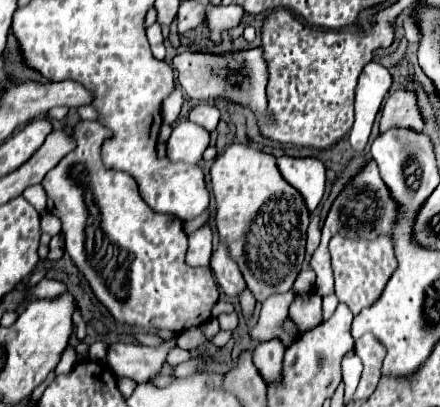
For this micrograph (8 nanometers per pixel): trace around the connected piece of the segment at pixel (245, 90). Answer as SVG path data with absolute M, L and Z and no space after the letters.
M262 46L240 50L240 52L226 52L226 54L212 54L212 52L192 52L182 50L172 60L174 68L178 70L178 82L194 100L218 100L226 98L228 102L242 104L258 118L270 120L270 112L266 106L266 84L268 84L268 66L264 60Z

